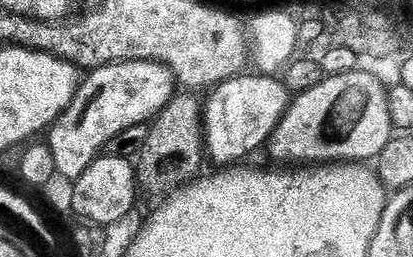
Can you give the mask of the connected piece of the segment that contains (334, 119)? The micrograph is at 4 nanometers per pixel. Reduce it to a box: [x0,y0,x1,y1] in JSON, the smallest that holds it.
[267,70,395,168]

